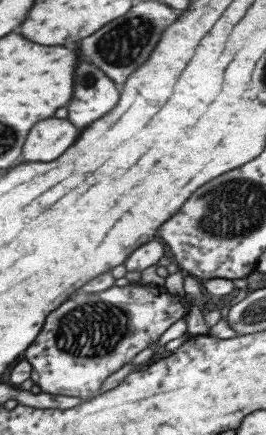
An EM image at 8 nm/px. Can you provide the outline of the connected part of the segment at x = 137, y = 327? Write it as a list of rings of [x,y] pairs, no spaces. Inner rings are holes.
[[[129,283],[123,287],[113,285],[99,294],[73,294],[47,316],[39,336],[23,352],[23,358],[33,368],[31,380],[45,394],[87,398],[87,396],[95,394],[95,390],[101,386],[101,382],[109,374],[113,374],[123,364],[127,364],[137,352],[145,350],[149,342],[157,340],[177,320],[183,319],[189,307],[190,305],[185,301],[184,296],[169,294],[162,285],[147,287],[146,285]]]

